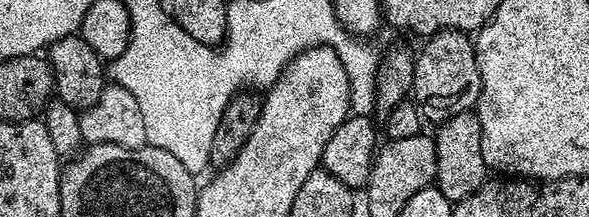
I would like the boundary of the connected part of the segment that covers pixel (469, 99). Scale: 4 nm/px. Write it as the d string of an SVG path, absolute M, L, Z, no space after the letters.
M439 30L423 42L426 43L422 51L419 49L414 59L412 91L412 98L422 105L421 113L434 124L441 124L452 116L473 111L478 105L482 81L471 35L460 30Z

